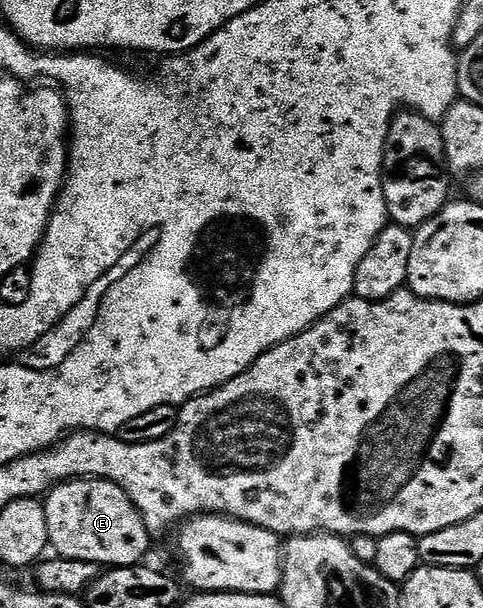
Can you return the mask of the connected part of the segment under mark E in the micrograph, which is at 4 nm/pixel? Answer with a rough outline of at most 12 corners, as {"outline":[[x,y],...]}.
{"outline":[[116,483],[45,494],[50,549],[103,567],[147,560],[150,528]]}

